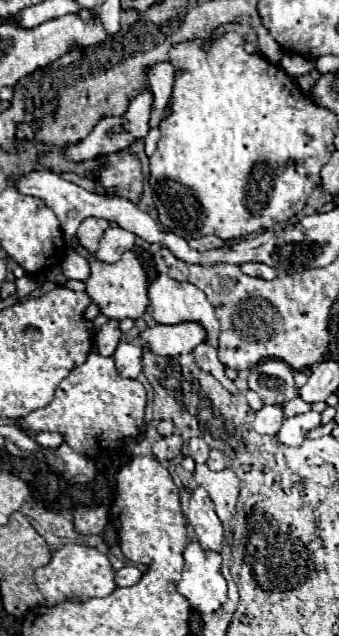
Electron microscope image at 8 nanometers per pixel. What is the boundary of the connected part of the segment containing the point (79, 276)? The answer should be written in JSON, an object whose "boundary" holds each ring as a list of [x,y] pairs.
{"boundary":[[[70,251],[62,263],[62,271],[66,279],[76,279],[76,281],[86,281],[90,277],[90,265],[88,261],[78,255],[76,251]]]}

